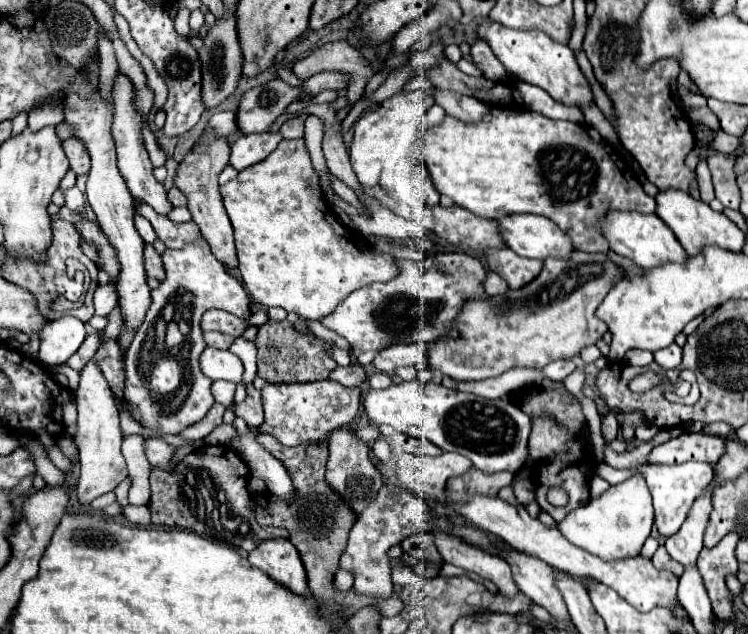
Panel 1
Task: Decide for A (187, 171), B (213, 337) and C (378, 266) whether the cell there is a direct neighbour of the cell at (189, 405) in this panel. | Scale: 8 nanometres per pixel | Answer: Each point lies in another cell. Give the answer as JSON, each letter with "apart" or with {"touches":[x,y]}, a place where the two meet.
{"A":{"touches":[214,255]},"B":{"touches":[203,340]},"C":{"touches":[246,290]}}

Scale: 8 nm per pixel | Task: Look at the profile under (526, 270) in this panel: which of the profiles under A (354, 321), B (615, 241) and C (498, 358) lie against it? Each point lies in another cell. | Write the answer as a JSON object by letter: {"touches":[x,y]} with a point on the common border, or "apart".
{"A":{"touches":[484,264]},"B":"apart","C":{"touches":[529,280]}}

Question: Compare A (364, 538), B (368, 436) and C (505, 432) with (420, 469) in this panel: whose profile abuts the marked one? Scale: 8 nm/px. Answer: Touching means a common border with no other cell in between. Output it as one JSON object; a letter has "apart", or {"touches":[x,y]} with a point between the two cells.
{"A":{"touches":[409,490]},"B":"apart","C":{"touches":[461,455]}}

